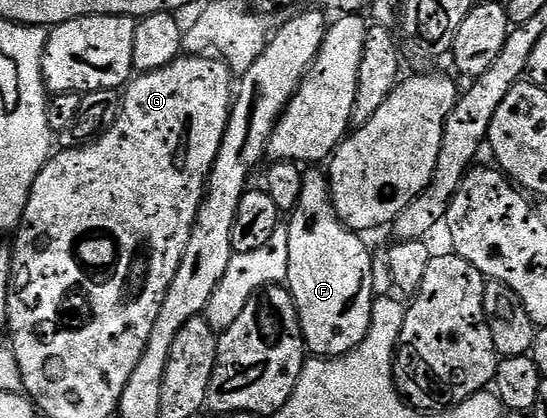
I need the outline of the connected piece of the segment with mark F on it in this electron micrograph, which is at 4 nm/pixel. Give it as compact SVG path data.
M318 170L303 171L300 202L296 202L293 212L288 216L288 274L284 284L294 299L307 349L315 357L333 358L348 354L368 334L376 299L374 260L370 257L369 246L362 241L365 239L346 227L336 214L327 173L314 171Z

